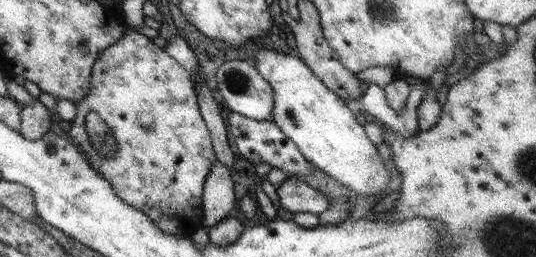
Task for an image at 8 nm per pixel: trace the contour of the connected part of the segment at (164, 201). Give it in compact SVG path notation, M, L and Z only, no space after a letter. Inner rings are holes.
M126 30L119 40L116 40L114 43L107 46L107 48L105 48L99 55L99 58L95 59L95 62L92 64L90 75L88 76L87 92L83 95L83 98L74 102L74 106L76 108L76 114L74 118L69 121L69 129L65 132L65 134L67 134L68 142L71 145L74 144L82 156L85 156L85 160L87 160L89 166L111 185L113 192L119 197L119 200L136 208L139 210L139 213L143 213L147 219L151 220L153 227L157 228L157 231L161 231L161 233L165 235L190 237L196 230L203 228L202 186L204 185L206 176L211 170L211 167L216 163L216 158L212 149L209 131L207 130L198 109L194 85L189 78L188 72L183 70L183 67L180 64L177 64L164 49L157 47L157 45L149 41L149 38L146 36L139 34L134 30ZM90 112L94 112L101 117L101 120L108 126L109 133L111 133L112 137L116 140L116 150L114 150L112 154L108 154L108 156L101 156L87 142L84 116Z

